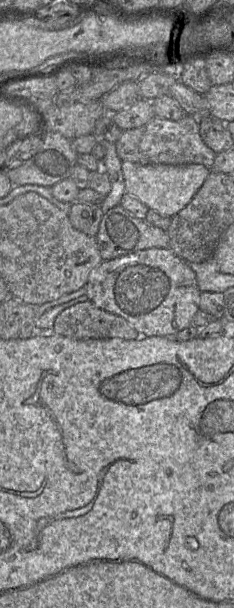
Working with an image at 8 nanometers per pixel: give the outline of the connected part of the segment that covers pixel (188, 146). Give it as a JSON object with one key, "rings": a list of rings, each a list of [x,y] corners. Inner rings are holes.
{"rings":[[[186,115],[178,121],[155,116],[141,127],[124,130],[115,145],[117,154],[122,161],[140,165],[202,164],[211,170],[216,156],[216,153],[200,137],[198,116],[192,115]]]}

